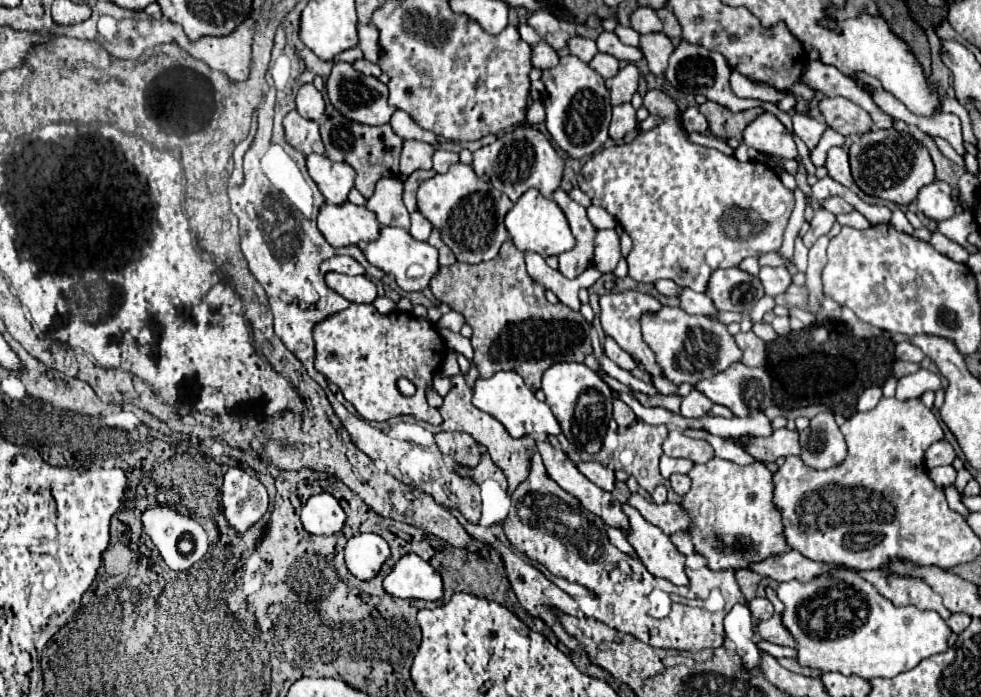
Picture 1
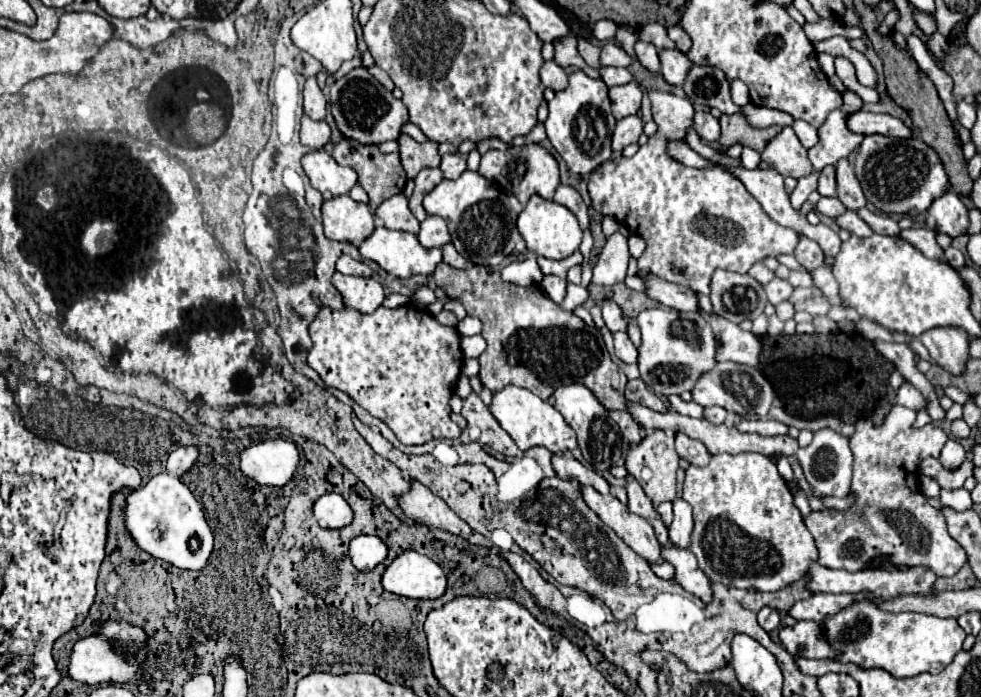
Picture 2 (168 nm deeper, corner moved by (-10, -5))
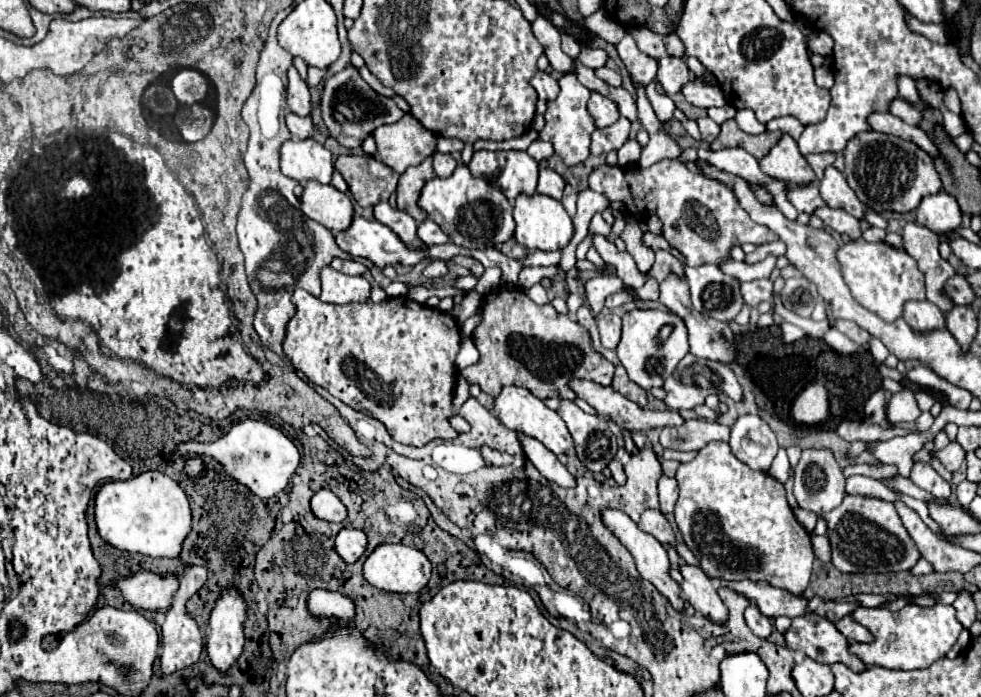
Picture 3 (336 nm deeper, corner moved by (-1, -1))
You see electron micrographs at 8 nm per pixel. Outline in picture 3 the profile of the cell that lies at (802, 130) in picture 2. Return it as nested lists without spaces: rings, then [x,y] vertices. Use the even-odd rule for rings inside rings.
[[[777,117],[777,119],[767,123],[767,129],[769,131],[781,131],[781,133],[791,135],[793,139],[799,139],[799,135],[803,133],[805,127],[795,117]]]

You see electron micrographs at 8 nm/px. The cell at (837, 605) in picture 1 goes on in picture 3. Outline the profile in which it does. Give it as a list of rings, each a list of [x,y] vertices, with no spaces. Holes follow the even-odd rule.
[[[935,603],[931,607],[919,605],[905,605],[899,611],[891,609],[865,609],[859,607],[851,611],[857,623],[867,627],[875,637],[871,643],[851,641],[847,647],[855,653],[865,665],[879,665],[885,669],[927,669],[937,659],[945,657],[947,651],[957,641],[963,625],[955,619],[955,609],[951,605]]]

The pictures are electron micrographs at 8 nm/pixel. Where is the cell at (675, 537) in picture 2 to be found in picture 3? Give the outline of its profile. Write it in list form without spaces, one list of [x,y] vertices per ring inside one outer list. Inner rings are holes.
[[[661,477],[659,481],[659,503],[661,503],[661,513],[663,515],[669,515],[673,513],[675,509],[675,503],[677,503],[677,493],[679,493],[679,487],[677,487],[677,481],[675,479],[669,479],[669,477]]]

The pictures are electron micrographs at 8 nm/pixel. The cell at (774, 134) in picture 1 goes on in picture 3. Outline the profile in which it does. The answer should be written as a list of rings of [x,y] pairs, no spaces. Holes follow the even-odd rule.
[[[783,135],[777,145],[759,161],[761,171],[773,179],[793,181],[793,183],[809,183],[815,179],[813,169],[805,161],[805,157],[797,149],[797,141],[793,137]]]

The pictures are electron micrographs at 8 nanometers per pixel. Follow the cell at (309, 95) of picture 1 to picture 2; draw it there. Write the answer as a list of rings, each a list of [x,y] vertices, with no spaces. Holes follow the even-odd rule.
[[[308,77],[306,85],[304,85],[304,113],[310,119],[324,119],[326,115],[326,99],[324,93],[320,91],[320,87],[316,85],[316,77]]]

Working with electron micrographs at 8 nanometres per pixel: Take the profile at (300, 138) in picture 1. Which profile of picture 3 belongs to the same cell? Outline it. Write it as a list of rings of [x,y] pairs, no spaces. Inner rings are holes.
[[[295,113],[287,115],[287,127],[289,127],[289,131],[291,131],[291,135],[295,139],[309,139],[309,137],[313,137],[313,131],[315,131],[313,121],[311,121],[309,115],[307,117],[299,117]]]

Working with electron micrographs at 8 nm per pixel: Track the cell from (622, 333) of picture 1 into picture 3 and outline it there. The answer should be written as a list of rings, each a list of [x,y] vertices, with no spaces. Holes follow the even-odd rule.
[[[601,275],[601,277],[595,277],[595,279],[589,279],[585,283],[585,297],[591,305],[591,311],[595,315],[599,315],[603,311],[603,303],[605,303],[605,297],[611,295],[611,293],[617,293],[619,287],[621,287],[621,279],[617,275]]]

